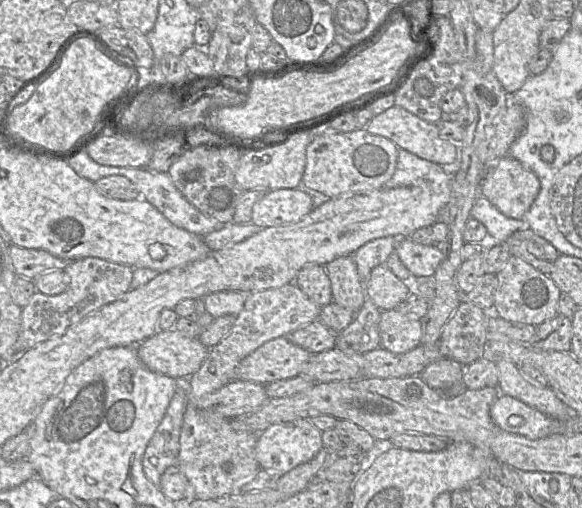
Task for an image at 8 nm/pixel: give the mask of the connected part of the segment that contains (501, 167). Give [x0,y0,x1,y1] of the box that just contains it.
[480,155,539,220]

